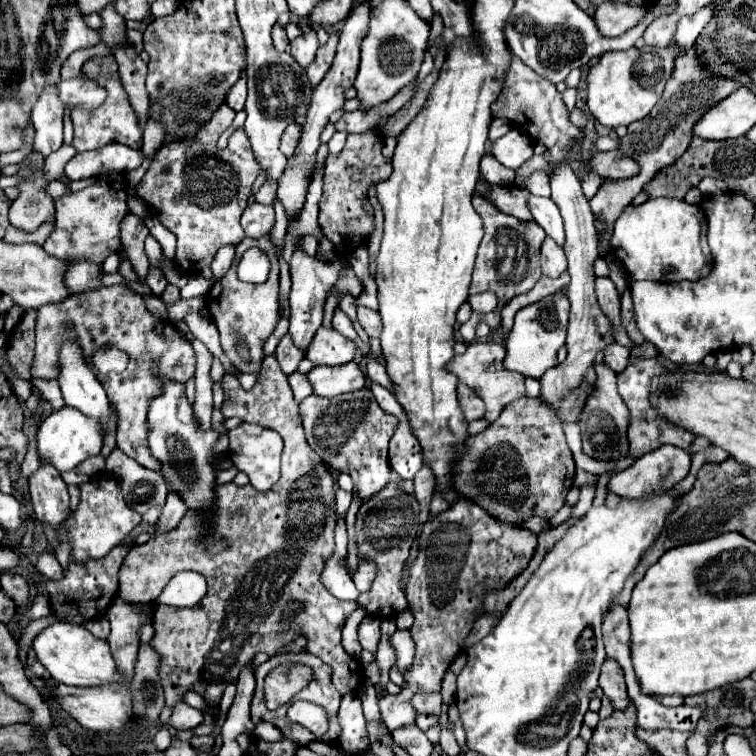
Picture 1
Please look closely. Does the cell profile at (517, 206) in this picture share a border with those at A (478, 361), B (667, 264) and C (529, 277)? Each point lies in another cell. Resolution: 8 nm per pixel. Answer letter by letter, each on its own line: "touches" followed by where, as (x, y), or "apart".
A: apart
B: apart
C: touches (507, 213)

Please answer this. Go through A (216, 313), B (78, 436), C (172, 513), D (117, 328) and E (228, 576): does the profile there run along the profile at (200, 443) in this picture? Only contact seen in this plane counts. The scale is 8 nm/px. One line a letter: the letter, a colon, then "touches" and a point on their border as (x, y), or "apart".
A: apart
B: apart
C: touches (181, 497)
D: touches (148, 423)
E: touches (214, 497)

